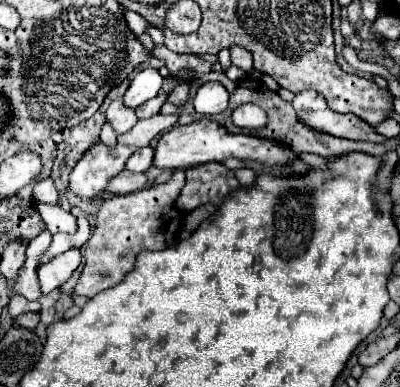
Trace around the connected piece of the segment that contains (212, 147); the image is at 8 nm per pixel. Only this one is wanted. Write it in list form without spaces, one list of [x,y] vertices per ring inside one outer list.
[[[201,118],[199,122],[191,122],[187,126],[175,126],[167,130],[165,134],[161,134],[157,150],[155,150],[153,166],[161,170],[177,170],[177,168],[189,168],[189,166],[199,166],[207,162],[223,164],[229,158],[255,160],[267,166],[289,166],[297,158],[297,154],[287,144],[281,144],[277,140],[265,140],[265,138],[247,136],[247,134],[233,134],[219,122]]]

